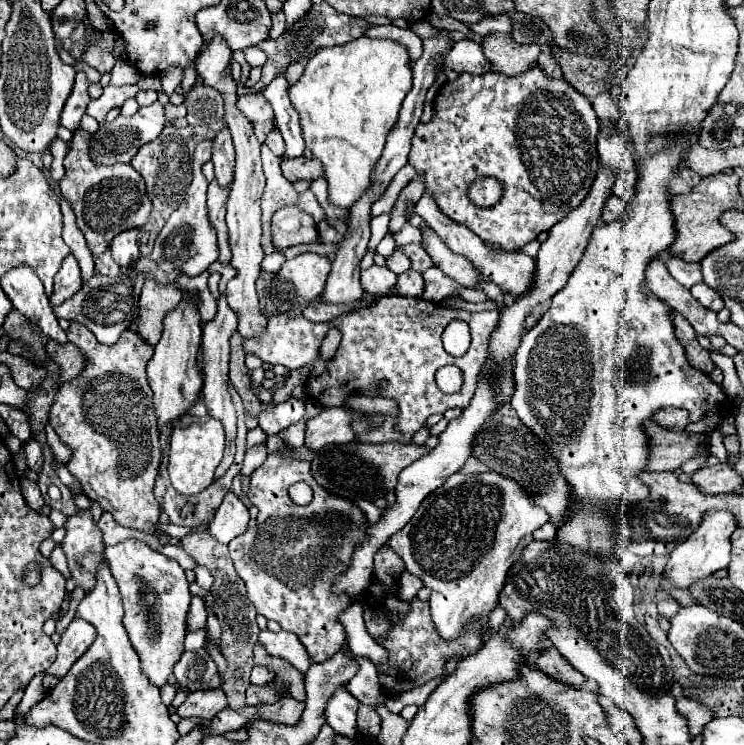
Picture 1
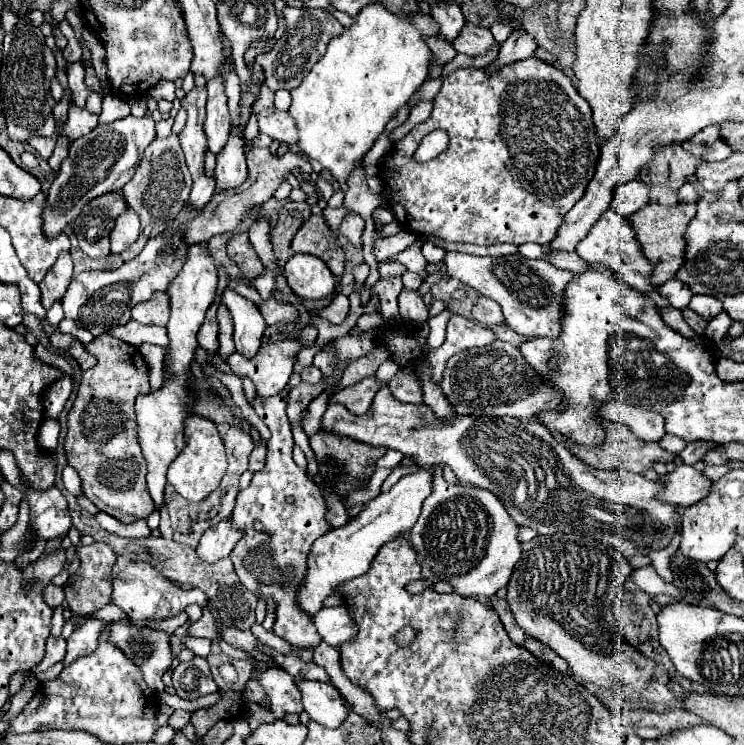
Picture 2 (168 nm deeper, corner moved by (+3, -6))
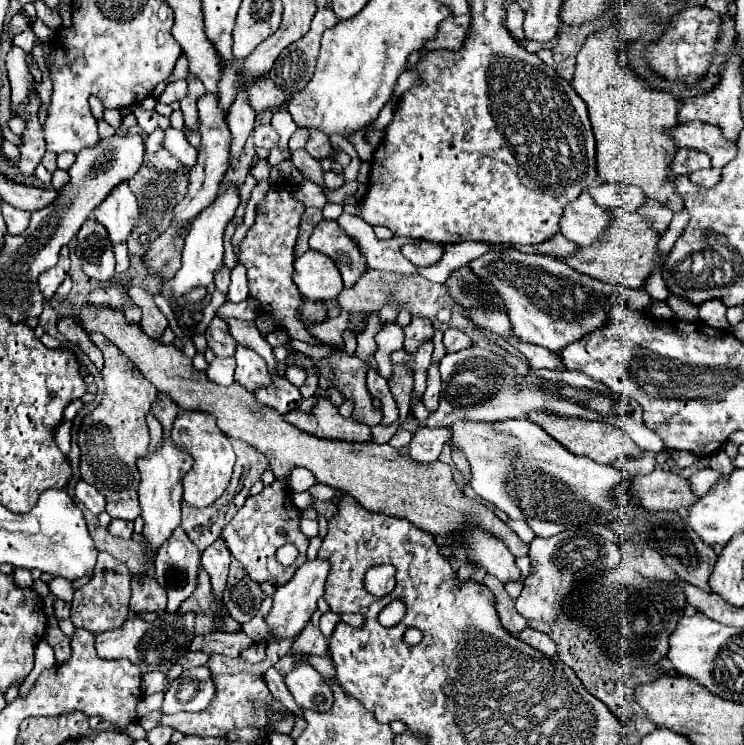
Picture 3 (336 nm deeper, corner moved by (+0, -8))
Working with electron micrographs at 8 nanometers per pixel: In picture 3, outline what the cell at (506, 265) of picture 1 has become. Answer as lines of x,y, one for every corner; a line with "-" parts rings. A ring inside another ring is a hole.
515,249
489,251
487,255
475,259
469,267
475,269
479,279
499,289
517,337
523,343
541,345
555,353
565,349
569,343
575,343
585,335
605,327
607,315
615,303
625,303
629,309
637,311
647,311
647,305
653,305
649,307
649,313
653,313
655,319
667,321
673,317
673,311
665,301
653,303
643,289
627,289
597,281
545,255
527,255

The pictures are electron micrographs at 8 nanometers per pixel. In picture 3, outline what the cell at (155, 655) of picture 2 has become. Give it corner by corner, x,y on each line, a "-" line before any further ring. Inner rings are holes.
163,611
159,613
159,619
155,621
143,621
135,617
135,619
127,619
127,623
123,623
123,627
115,631
109,631
109,633
105,631
103,635
97,635
95,647
99,657
103,659
129,659
131,663
137,663
143,673
149,673
149,671
167,673
175,665
175,661
185,651
189,651
189,645
195,637
193,625
195,625
193,611
187,611
187,613

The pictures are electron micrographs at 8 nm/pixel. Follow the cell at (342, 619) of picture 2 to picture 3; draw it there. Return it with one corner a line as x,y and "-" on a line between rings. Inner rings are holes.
327,611
321,615
321,621
319,621
319,629
323,631
325,637
331,637
331,631
335,629
335,625
341,621
339,615
335,615
333,611

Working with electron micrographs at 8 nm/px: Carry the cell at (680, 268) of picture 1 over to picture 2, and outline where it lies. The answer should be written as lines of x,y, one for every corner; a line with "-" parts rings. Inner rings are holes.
670,279
664,285
660,285
660,295
668,297
668,301
672,303
672,307
684,309
684,307
688,307
692,291
680,279

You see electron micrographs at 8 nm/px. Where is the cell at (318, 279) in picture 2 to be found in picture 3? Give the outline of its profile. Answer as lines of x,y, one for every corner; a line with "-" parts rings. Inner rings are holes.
309,249
295,259
293,283
299,293
311,301
333,301
343,291
337,265
325,253

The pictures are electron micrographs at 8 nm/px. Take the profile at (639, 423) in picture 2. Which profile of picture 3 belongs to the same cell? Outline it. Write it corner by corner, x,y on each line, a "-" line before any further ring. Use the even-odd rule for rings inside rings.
469,347
457,353
447,353
439,369
443,379
439,409
431,413
425,423
419,423
413,415
407,415
403,423
395,421
391,425
371,427
373,443
389,443
389,439
399,429
415,433
421,425
433,429
433,427
449,427
455,421
513,419
513,417
525,417
527,411
539,411
539,407
547,407
547,411
559,411
559,415
579,415
583,419
595,419
601,423
617,425
627,435
631,435
631,439
645,451
661,453
665,449
659,435
643,423
639,403
611,391
607,385
593,381
585,373
549,371
549,369
525,371
523,365
511,367
503,357
481,347
-
513,387
521,387
521,389
513,389

